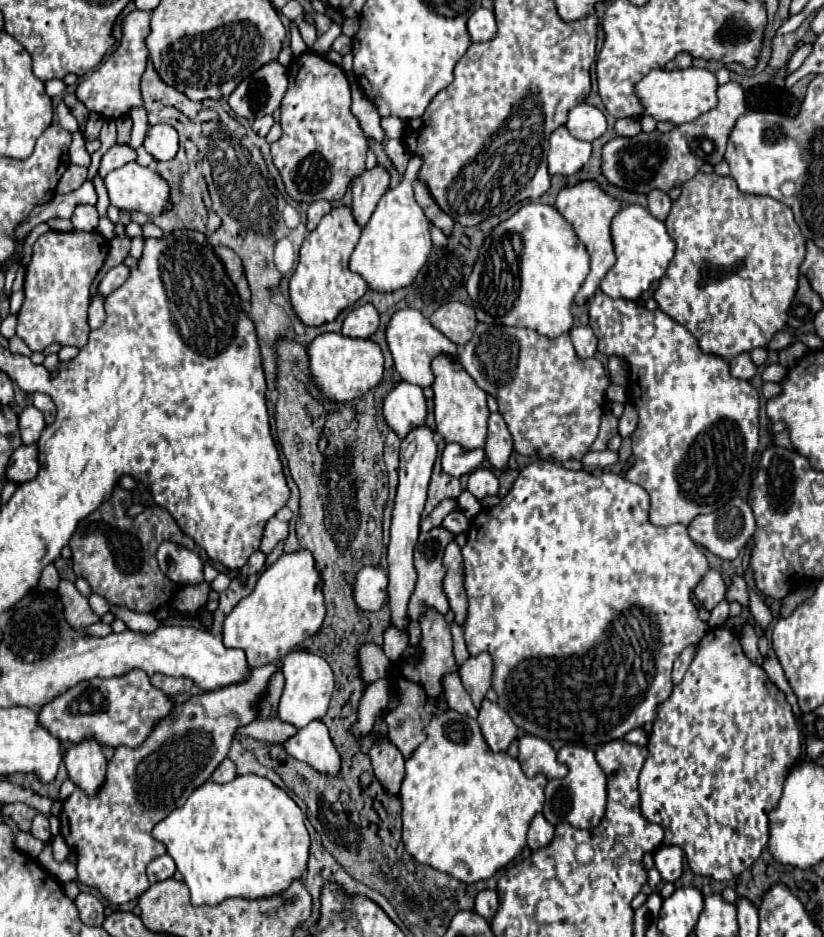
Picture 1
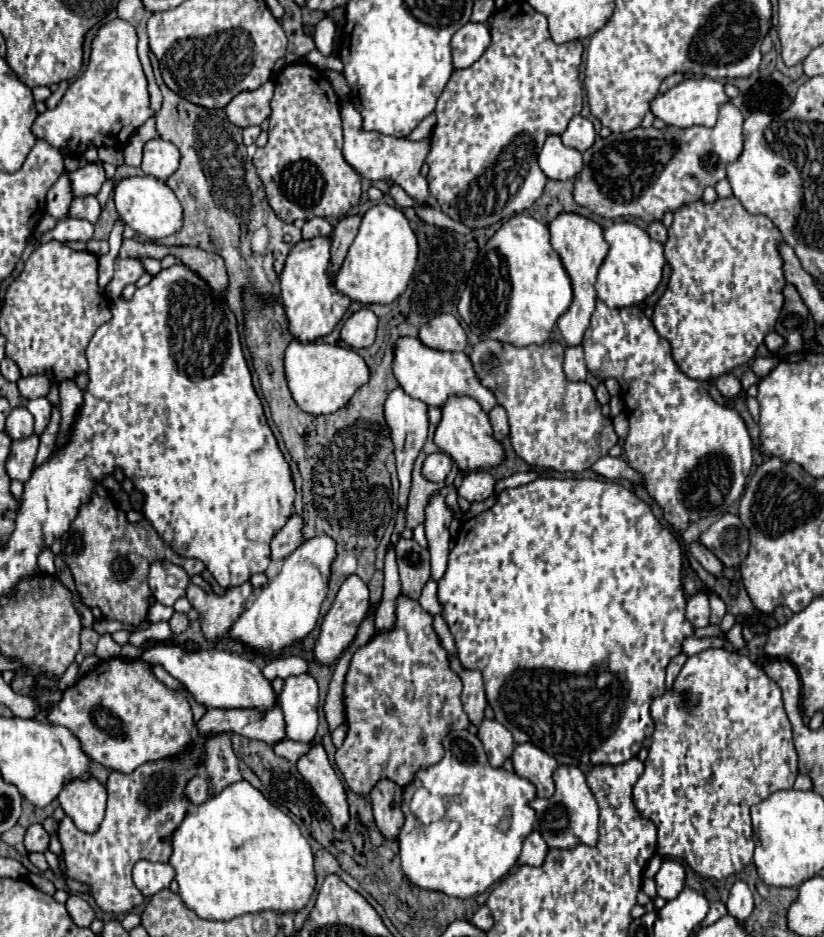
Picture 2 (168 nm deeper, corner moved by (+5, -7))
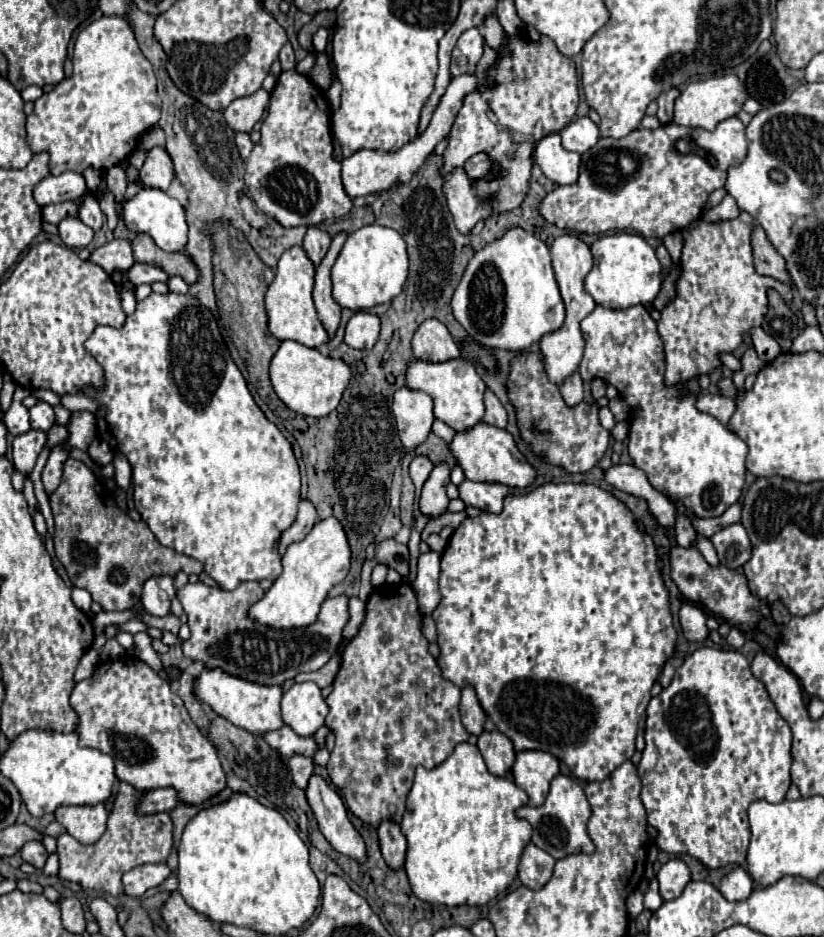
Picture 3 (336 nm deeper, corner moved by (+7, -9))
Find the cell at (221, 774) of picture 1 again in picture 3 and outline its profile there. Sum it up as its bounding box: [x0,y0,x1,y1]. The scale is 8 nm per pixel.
[139,787,179,813]

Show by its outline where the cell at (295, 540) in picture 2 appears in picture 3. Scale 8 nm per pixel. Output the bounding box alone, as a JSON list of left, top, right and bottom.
[279,499,317,555]

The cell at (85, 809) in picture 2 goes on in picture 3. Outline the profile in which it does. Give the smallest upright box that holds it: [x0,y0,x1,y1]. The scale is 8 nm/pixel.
[55,803,107,845]

